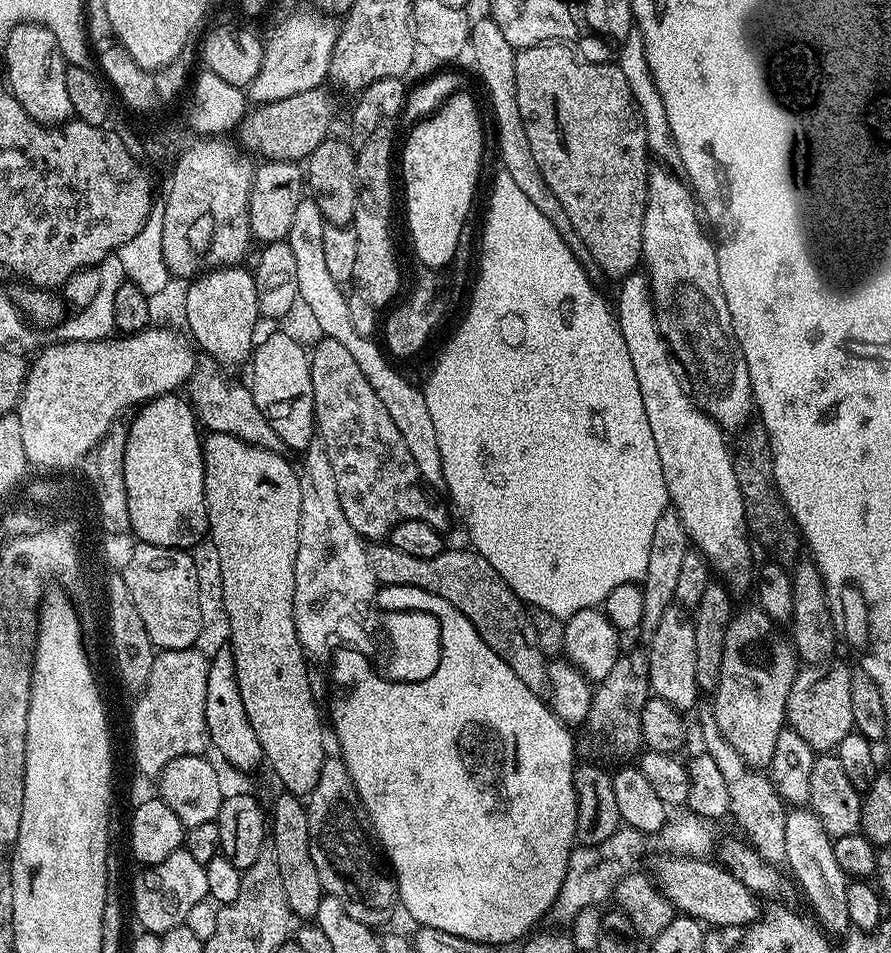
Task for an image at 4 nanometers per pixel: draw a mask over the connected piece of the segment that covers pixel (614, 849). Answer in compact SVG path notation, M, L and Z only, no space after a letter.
M622 826L614 834L610 834L610 838L606 838L606 842L598 842L597 844L580 844L573 847L570 854L570 862L566 866L566 878L560 887L558 898L552 904L550 913L551 919L556 919L557 925L567 925L578 914L578 910L590 908L593 906L604 906L604 903L613 899L618 882L622 882L622 878L629 876L631 872L637 871L640 859L644 856L644 840L645 837L638 830Z

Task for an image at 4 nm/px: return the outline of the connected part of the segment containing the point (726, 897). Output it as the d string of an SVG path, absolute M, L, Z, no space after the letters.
M660 854L653 862L651 871L657 888L672 903L677 913L693 916L701 924L716 930L744 928L756 923L762 916L761 901L756 893L742 886L742 882L738 882L738 878L734 878L734 874L723 864L712 862L711 859L697 856Z

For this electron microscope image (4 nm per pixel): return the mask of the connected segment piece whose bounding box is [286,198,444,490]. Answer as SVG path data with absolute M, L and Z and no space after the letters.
M301 198L298 202L298 210L294 210L294 218L290 221L290 228L286 237L286 243L290 246L290 254L294 254L294 270L296 271L297 288L300 291L298 297L301 305L308 307L308 312L312 315L312 320L321 328L324 336L334 338L334 342L342 342L346 350L350 350L354 357L354 363L358 365L358 370L366 376L366 382L370 382L370 390L378 394L378 402L386 406L386 414L390 414L390 419L394 421L394 426L398 426L398 434L402 434L402 442L406 442L406 450L410 450L410 458L414 458L414 466L418 466L418 474L424 479L425 484L433 490L444 488L444 475L442 474L442 456L438 454L438 434L434 430L434 422L430 419L430 410L426 406L426 398L419 387L416 388L400 372L395 372L388 365L389 357L385 349L379 343L375 344L375 339L365 338L354 330L354 322L350 318L350 306L348 296L343 292L341 285L330 278L330 270L326 270L326 256L322 254L322 238L326 221L323 214L318 210L316 201L311 198Z

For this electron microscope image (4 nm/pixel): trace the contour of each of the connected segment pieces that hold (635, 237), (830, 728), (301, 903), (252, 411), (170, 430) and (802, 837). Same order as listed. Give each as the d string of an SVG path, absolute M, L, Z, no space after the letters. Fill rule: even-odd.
M549 42L546 44L535 44L529 48L519 49L516 53L516 97L518 98L518 114L522 114L522 126L526 126L526 139L530 141L530 151L534 154L534 162L538 162L538 170L542 170L542 178L546 178L546 186L550 186L550 190L554 190L554 198L558 198L558 202L562 202L562 210L566 210L566 218L570 218L570 226L578 234L578 238L584 243L584 249L588 251L591 263L596 263L602 271L608 276L613 276L616 282L624 279L626 276L633 275L641 267L642 257L640 251L642 250L642 222L646 214L646 198L648 197L648 174L650 171L650 153L648 150L648 143L646 142L646 130L642 126L642 118L638 106L634 102L634 94L630 94L630 86L626 82L626 78L622 74L619 63L612 62L612 64L599 64L596 60L587 60L584 56L579 56L578 53L572 49L573 45L568 42Z
M829 659L826 664L801 667L794 678L794 686L790 686L790 694L786 702L787 727L793 728L798 734L802 734L802 738L806 738L806 742L817 754L831 753L842 742L842 738L846 738L846 734L854 731L854 705L850 702L852 668L836 659Z
M281 791L281 796L270 808L270 846L278 862L278 874L282 874L282 887L286 893L286 902L293 917L314 918L318 914L318 902L322 902L325 890L322 878L318 878L318 869L314 867L314 858L310 858L310 826L305 801L291 791Z
M197 370L188 377L187 392L189 396L187 399L190 401L190 408L195 419L201 425L204 423L208 432L226 434L257 446L268 446L273 443L272 427L270 422L266 422L258 406L254 406L251 387L244 385L243 388L240 384L231 384L230 381L223 380L216 372ZM190 399L192 399L192 404Z
M169 394L148 401L139 409L140 417L131 421L125 446L125 486L135 539L184 550L187 544L196 544L203 536L205 539L208 507L204 501L202 440L196 437L197 425L185 401L178 397Z
M796 806L786 818L786 858L784 864L792 871L794 879L800 883L808 904L812 907L811 915L821 929L827 933L849 931L850 910L846 910L846 890L850 877L838 866L834 858L833 837L829 836L822 822L807 807Z

